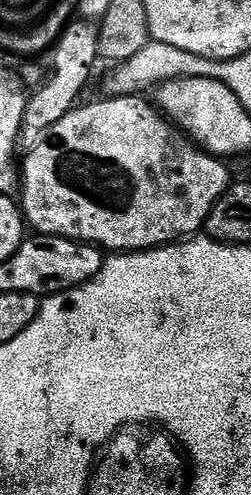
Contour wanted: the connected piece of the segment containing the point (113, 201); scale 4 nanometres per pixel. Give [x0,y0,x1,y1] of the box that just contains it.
[18,96,230,252]

